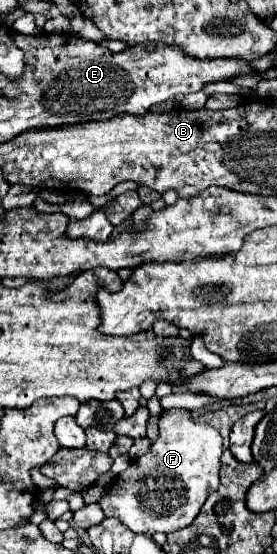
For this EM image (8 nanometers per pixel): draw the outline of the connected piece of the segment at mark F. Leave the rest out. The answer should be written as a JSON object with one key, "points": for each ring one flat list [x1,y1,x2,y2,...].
{"points":[[168,409,162,413,158,429,160,437,150,451,134,459,100,499,106,517,116,517,128,529,144,535,174,533,188,527,206,497,220,485,222,435,214,427,194,421,186,409]]}

